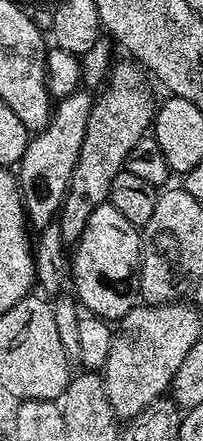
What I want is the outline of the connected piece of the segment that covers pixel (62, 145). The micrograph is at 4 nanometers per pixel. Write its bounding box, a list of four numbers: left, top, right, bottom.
[17,36,115,229]

